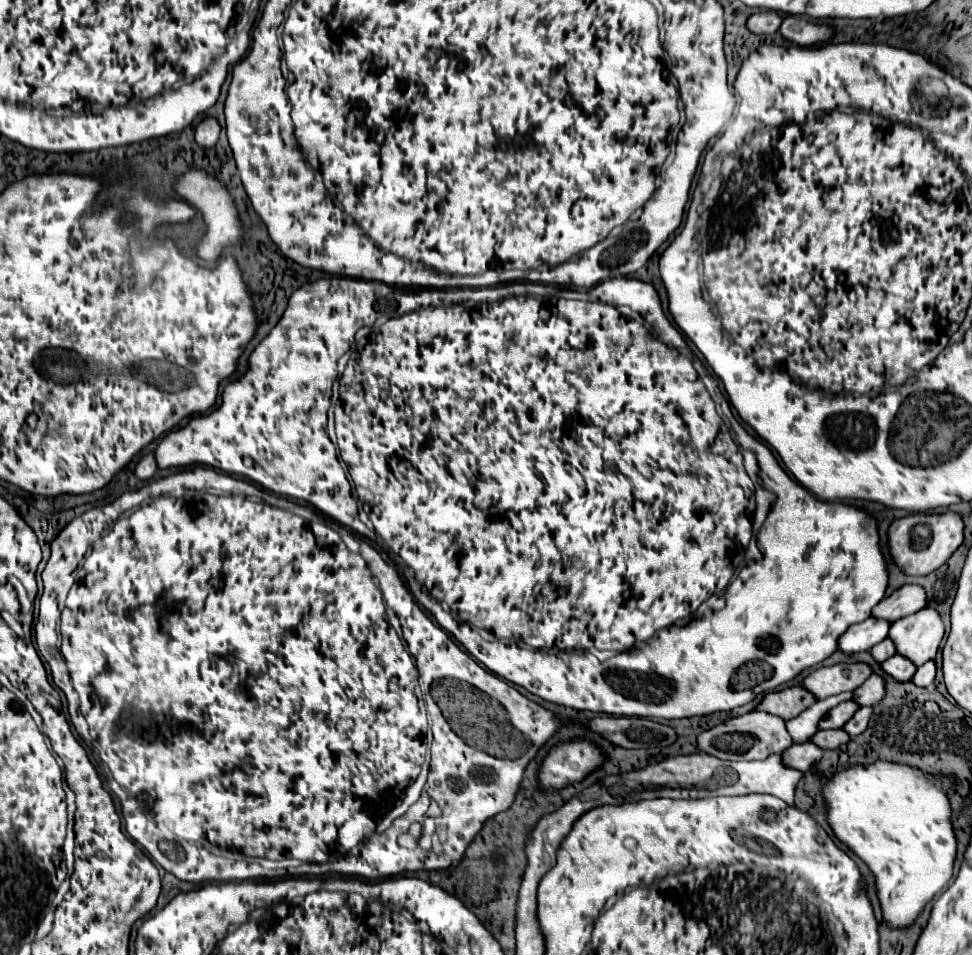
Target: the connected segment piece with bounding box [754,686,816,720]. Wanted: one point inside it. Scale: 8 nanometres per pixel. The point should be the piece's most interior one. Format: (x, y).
(788, 703)

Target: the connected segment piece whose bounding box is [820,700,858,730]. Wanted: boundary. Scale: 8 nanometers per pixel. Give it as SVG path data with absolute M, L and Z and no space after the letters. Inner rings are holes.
M848 700L848 702L838 704L836 708L832 708L832 710L820 720L820 730L842 728L856 710L858 710L858 704L854 704L854 700Z

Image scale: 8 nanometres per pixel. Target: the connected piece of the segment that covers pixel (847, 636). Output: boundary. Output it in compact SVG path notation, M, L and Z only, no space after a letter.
M870 616L868 620L854 624L852 628L848 628L848 632L844 632L844 636L840 636L838 650L844 652L844 654L866 652L874 644L882 642L888 636L888 628L890 628L888 622L876 620L876 618Z

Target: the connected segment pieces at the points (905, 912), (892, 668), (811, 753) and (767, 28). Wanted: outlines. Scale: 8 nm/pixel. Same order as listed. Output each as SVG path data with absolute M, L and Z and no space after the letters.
M878 760L870 768L858 766L836 774L824 786L824 794L828 802L828 822L834 834L848 844L876 876L886 922L892 928L906 928L916 920L926 902L952 878L956 838L944 790L910 766Z
M896 654L896 656L888 658L888 660L882 664L882 670L884 670L888 676L892 676L896 682L908 682L908 680L914 676L916 666L914 666L908 658Z
M792 744L786 752L784 752L784 764L790 768L796 768L803 773L812 768L812 764L816 764L822 758L822 750L814 744Z
M758 12L748 18L746 26L754 34L774 34L780 28L780 22L782 16L776 12Z

